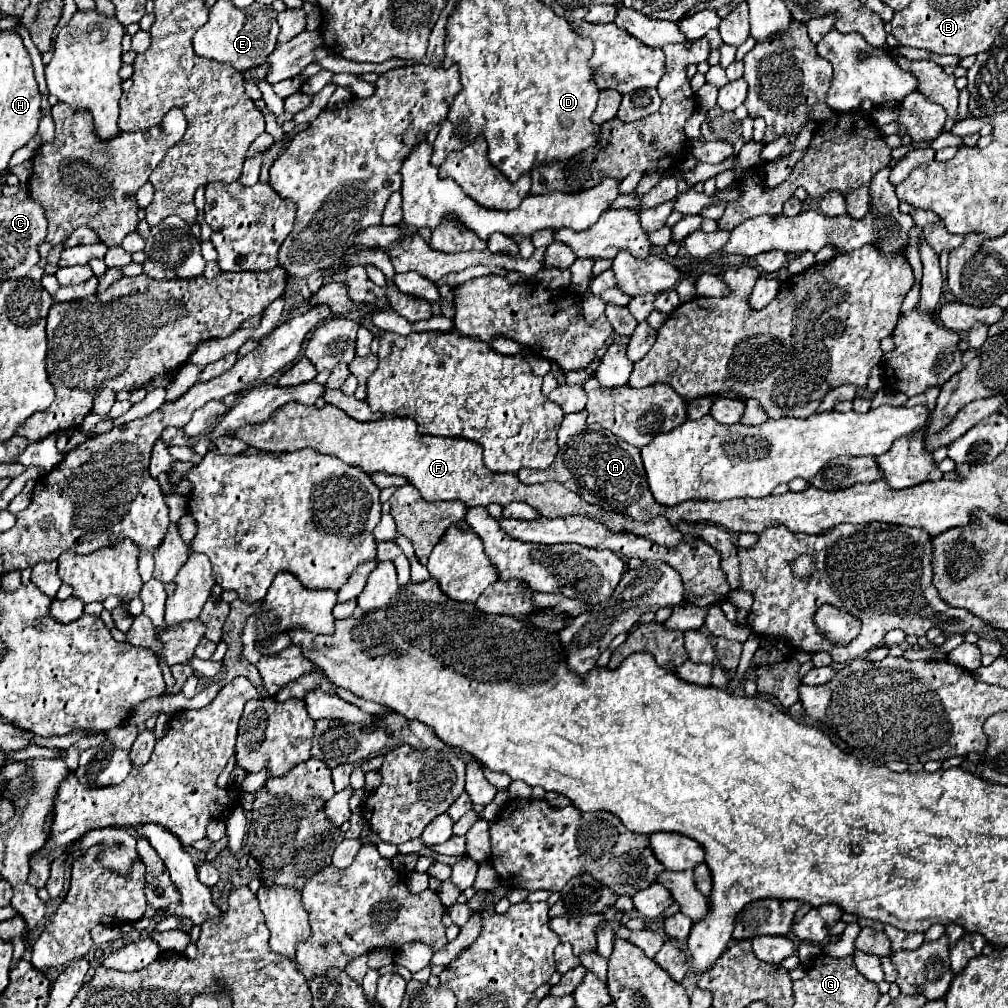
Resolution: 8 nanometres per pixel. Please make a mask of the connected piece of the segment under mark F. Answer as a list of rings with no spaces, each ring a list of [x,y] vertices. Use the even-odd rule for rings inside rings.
[[[289,402],[273,412],[267,422],[259,426],[243,428],[239,434],[231,434],[265,452],[295,452],[301,448],[315,448],[321,454],[337,456],[339,460],[361,468],[367,474],[387,472],[405,476],[423,498],[429,502],[437,500],[459,500],[467,508],[487,506],[491,502],[507,506],[515,500],[527,502],[537,508],[545,518],[565,518],[567,514],[587,516],[587,502],[579,494],[567,490],[557,482],[545,484],[523,484],[515,474],[499,474],[483,464],[483,448],[479,442],[465,438],[441,438],[423,436],[415,430],[411,418],[391,418],[377,422],[359,422],[349,418],[343,410],[327,404],[325,408],[303,406]]]

